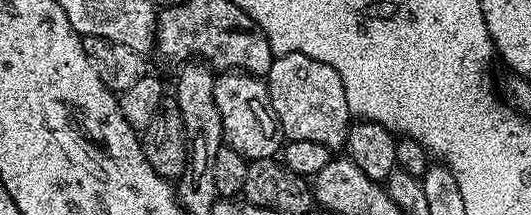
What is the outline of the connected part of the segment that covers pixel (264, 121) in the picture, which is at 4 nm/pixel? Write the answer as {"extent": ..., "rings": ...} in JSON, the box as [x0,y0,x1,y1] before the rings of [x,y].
{"extent":[213,71,285,161],"rings":[[[247,71],[216,74],[213,101],[217,101],[217,113],[221,113],[221,129],[226,146],[232,147],[249,161],[274,159],[280,154],[285,136],[279,129],[279,118],[271,104],[267,84],[260,76]]]}

